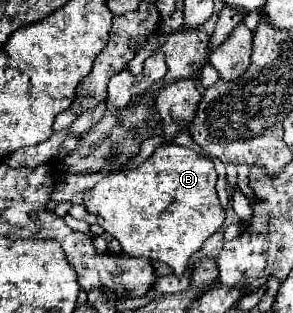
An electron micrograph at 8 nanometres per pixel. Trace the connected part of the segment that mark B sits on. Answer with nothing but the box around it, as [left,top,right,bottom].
[82,143,226,275]

